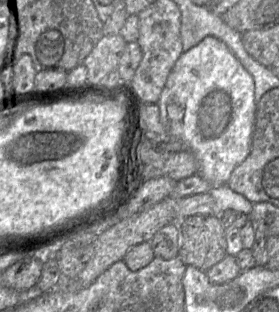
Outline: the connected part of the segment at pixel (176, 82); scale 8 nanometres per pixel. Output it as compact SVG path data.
M206 36L183 52L157 102L167 132L181 141L197 162L197 173L212 187L228 183L232 171L249 155L256 118L255 83L220 39Z

